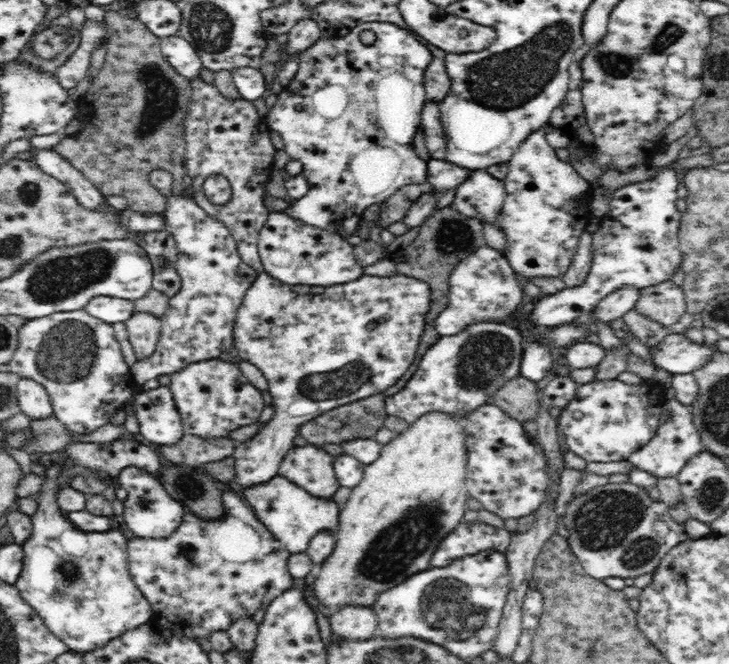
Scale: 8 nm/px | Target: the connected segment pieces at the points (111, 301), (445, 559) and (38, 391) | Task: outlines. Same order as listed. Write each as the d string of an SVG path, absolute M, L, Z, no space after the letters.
M107 296L90 298L84 310L108 324L125 322L136 313L133 301Z
M462 519L452 534L440 542L430 565L432 568L443 568L458 558L474 556L486 550L506 553L512 542L513 536L505 528L498 529L480 520L470 522Z
M20 378L17 384L18 404L30 420L46 420L53 414L47 390L31 378Z

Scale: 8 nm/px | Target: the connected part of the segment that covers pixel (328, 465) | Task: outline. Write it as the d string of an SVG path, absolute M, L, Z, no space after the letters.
M307 444L288 450L278 475L290 479L316 498L330 498L341 484L333 469L334 456L319 446Z

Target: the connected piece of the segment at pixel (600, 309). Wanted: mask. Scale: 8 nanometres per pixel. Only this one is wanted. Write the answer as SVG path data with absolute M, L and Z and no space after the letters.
M620 288L606 298L602 298L595 306L590 316L592 320L599 320L600 324L610 324L612 320L622 318L626 312L634 308L638 300L640 288Z

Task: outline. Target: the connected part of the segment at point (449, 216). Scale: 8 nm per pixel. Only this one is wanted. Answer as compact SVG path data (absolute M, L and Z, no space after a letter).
M454 206L444 207L435 210L420 226L419 233L412 244L408 245L405 249L396 251L391 254L391 259L396 263L396 274L414 277L422 281L426 281L430 285L431 302L428 314L426 314L426 326L424 326L424 333L414 362L410 364L410 368L406 371L400 380L386 388L383 394L386 397L392 396L400 392L405 384L410 380L414 372L418 369L418 365L424 352L432 346L441 335L438 334L436 328L433 326L434 318L444 310L447 306L447 294L449 292L448 279L450 278L451 271L463 258L466 258L470 253L474 252L477 247L486 245L486 238L482 232L482 221L474 217L467 217L460 214Z

